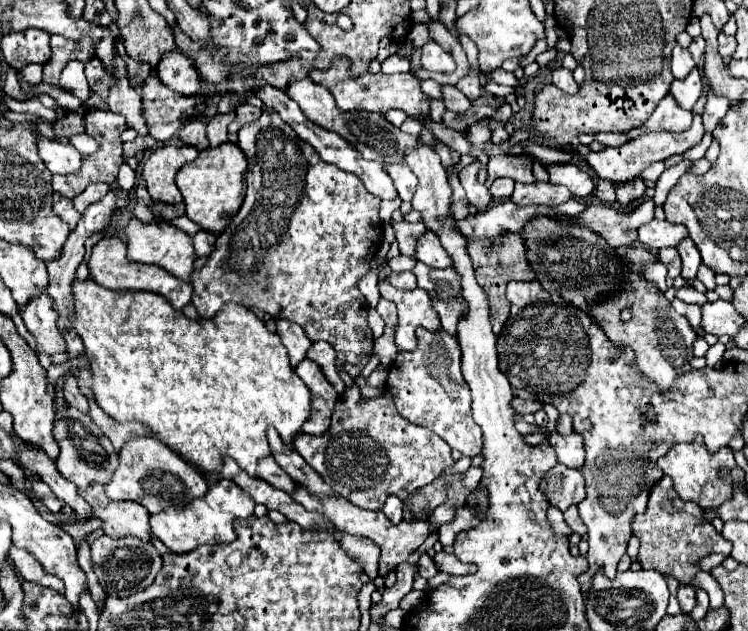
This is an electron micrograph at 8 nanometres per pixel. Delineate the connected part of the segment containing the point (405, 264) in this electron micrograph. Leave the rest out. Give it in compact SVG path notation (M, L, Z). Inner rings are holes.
M399 255L399 257L387 261L389 269L395 271L395 273L399 273L399 271L411 271L411 269L415 267L415 263L417 263L417 259L409 259L409 257L405 257L405 255Z

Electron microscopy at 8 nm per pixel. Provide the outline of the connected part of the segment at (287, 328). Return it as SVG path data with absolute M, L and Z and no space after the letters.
M279 319L277 321L277 335L281 337L283 345L287 347L289 351L289 359L291 359L291 367L297 367L305 355L307 355L307 349L311 347L311 341L307 339L305 331L293 323L293 321L283 321Z

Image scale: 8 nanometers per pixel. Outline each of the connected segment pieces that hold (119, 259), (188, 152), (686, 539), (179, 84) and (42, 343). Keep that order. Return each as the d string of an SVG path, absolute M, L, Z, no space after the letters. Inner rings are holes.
M113 235L113 237L103 237L95 247L93 247L93 255L89 259L89 271L91 277L109 289L131 289L131 291L153 291L163 295L173 309L181 311L187 303L191 303L191 295L193 295L193 287L189 283L183 283L181 279L175 279L171 273L167 273L161 267L155 265L139 265L139 263L131 263L127 259L127 249L121 245L121 237Z
M171 143L159 147L143 161L143 179L147 181L147 189L153 201L161 201L169 205L181 201L181 193L173 183L175 175L185 163L195 161L197 155L199 151L195 147Z
M665 475L653 487L649 495L647 511L641 515L635 515L631 523L633 533L641 541L639 563L643 565L643 569L655 569L663 575L669 573L681 585L687 585L693 579L693 575L701 571L697 567L697 561L701 557L711 555L711 553L729 555L731 543L727 543L727 539L723 539L723 535L717 533L711 523L701 523L701 517L703 517L703 509L697 503L687 501L687 509L685 509L685 501L677 495L671 479Z
M169 51L163 55L157 77L179 95L197 95L199 93L199 73L191 61L179 51Z
M45 293L37 299L31 299L27 307L21 311L21 317L39 343L37 355L55 355L65 353L65 341L57 329L57 311L53 309L53 299Z

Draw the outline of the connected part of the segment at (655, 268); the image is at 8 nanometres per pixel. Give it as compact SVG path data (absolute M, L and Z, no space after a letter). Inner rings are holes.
M661 261L649 263L643 271L645 271L645 277L647 277L649 281L653 281L655 285L661 287L661 291L667 289L667 283L665 283L665 279L667 279L667 269L665 269L665 265L663 265Z

